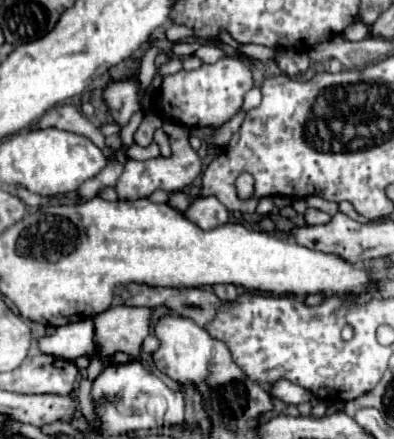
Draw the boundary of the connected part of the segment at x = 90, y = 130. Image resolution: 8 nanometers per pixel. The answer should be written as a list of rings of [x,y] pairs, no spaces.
[[[61,104],[61,106],[53,106],[49,108],[43,118],[39,118],[31,130],[39,130],[39,128],[59,128],[59,130],[67,130],[67,132],[75,132],[81,136],[87,136],[95,146],[105,148],[105,138],[99,132],[99,128],[89,122],[89,118],[85,118],[75,106],[71,104]]]

